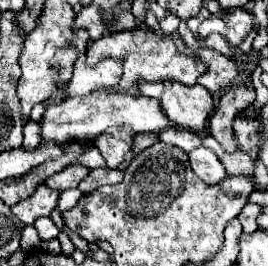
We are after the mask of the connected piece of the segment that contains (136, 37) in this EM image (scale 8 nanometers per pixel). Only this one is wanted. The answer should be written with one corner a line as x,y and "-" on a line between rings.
128,29
128,31
120,31
114,35
104,35
98,41
88,41
86,47
86,65
96,65
98,59
118,59
122,61
122,79
118,83
116,93
126,93
134,87
138,87
138,83
148,81
148,83
164,83
164,81
178,81
184,85
194,85
196,77
202,75
202,71
206,71
206,67
202,67
202,63
198,63
198,59
186,59
184,55
178,55
178,51
174,51
174,43
170,43
170,37
164,37
162,41
156,41
156,37
152,35
152,31
142,29

